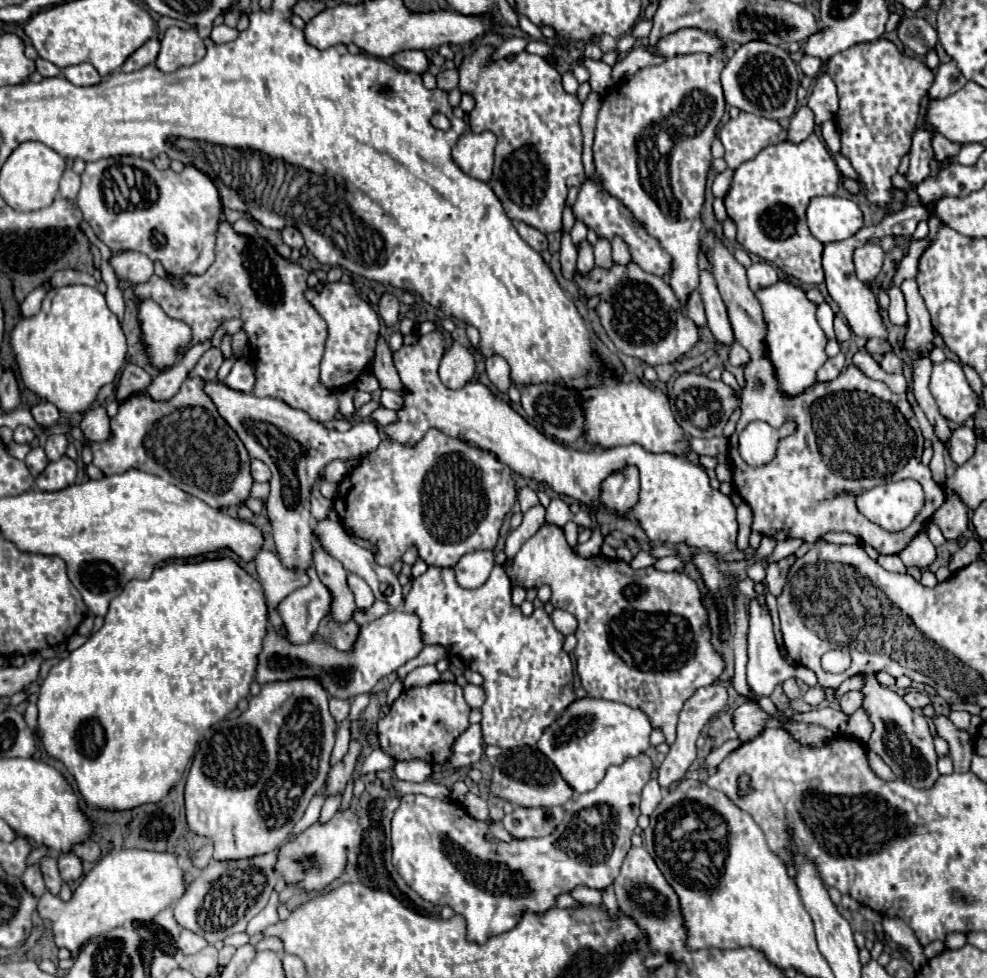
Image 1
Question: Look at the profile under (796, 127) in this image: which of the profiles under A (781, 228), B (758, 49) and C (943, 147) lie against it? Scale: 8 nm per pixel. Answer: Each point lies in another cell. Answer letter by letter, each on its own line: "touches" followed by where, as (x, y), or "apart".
A: touches (801, 141)
B: touches (794, 112)
C: apart

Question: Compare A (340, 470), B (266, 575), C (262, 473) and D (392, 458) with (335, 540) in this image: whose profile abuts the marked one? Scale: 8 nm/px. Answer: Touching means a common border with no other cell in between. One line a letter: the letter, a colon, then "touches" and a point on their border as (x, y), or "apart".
A: apart
B: apart
C: apart
D: touches (377, 562)

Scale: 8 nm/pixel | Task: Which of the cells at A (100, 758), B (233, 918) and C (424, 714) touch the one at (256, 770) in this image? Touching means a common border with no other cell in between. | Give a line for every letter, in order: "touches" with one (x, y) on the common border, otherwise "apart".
A: touches (208, 730)
B: touches (246, 857)
C: apart

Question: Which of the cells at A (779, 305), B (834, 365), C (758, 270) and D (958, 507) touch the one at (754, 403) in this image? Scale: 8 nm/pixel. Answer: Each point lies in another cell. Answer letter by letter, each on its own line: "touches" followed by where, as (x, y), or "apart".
A: touches (769, 357)
B: touches (833, 379)
C: touches (748, 283)
D: touches (936, 510)

